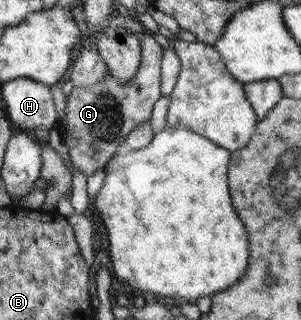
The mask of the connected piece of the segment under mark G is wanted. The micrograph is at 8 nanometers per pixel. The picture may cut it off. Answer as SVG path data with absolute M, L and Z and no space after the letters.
M146 33L140 41L142 62L136 77L130 83L119 84L115 77L106 75L100 83L90 87L73 87L67 97L65 115L58 120L59 131L66 143L74 173L79 170L85 175L96 172L106 166L116 153L118 145L126 141L126 136L140 123L150 119L154 103L161 95L161 63L165 48L154 40L151 33Z

